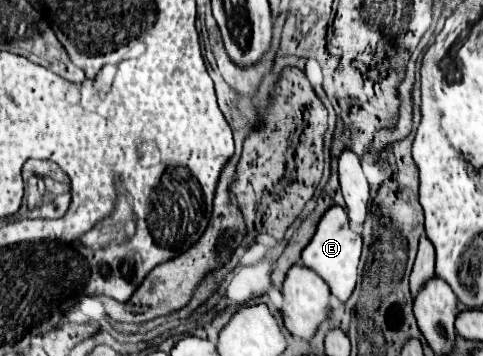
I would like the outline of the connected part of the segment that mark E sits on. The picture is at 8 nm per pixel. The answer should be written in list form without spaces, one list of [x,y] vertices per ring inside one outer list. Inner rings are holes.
[[[330,206],[320,218],[314,236],[302,250],[302,262],[304,266],[312,268],[330,286],[330,292],[338,300],[346,302],[356,286],[356,264],[360,262],[360,246],[362,246],[362,238],[350,228],[346,210],[340,206]]]

